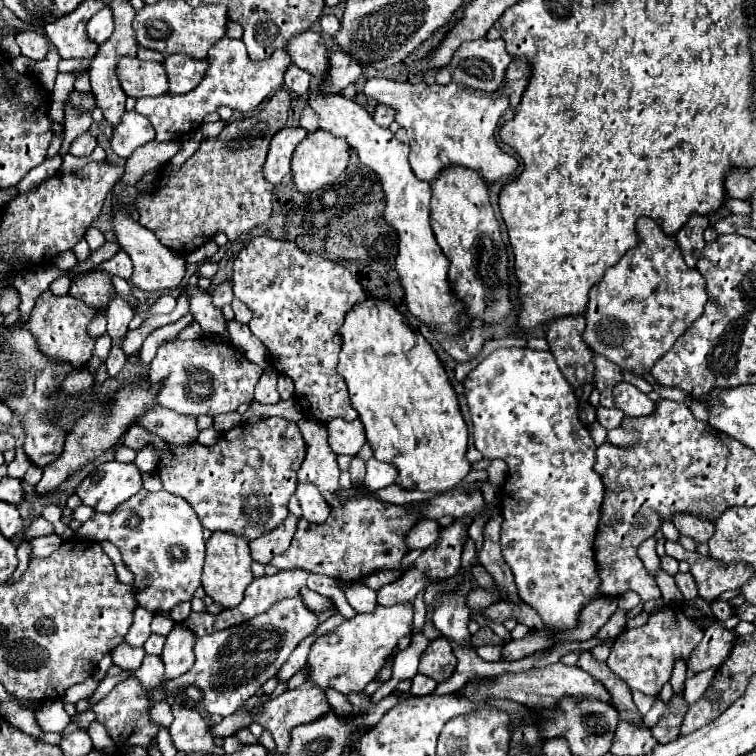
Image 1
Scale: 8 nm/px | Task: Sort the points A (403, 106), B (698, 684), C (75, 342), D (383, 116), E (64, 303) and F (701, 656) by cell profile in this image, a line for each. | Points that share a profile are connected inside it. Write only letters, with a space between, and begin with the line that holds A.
A
B
C E
D
F

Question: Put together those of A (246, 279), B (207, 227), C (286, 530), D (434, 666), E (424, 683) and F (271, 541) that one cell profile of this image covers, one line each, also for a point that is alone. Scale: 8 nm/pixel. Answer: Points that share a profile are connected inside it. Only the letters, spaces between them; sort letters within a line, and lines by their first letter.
A
B
C F
D
E

